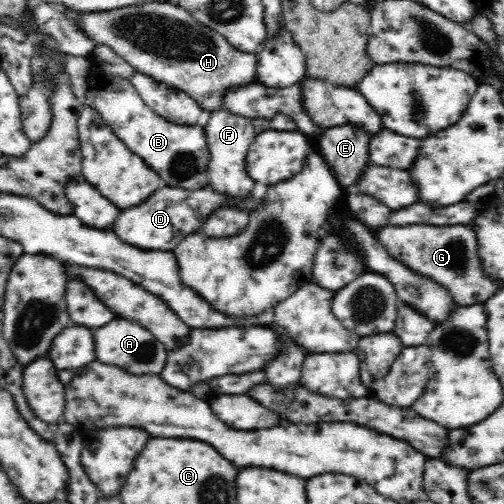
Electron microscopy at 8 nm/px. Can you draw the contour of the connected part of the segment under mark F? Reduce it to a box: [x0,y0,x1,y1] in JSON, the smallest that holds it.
[202,108,256,196]

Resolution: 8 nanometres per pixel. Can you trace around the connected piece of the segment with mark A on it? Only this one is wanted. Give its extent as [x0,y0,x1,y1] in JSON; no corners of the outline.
[94,318,168,375]

